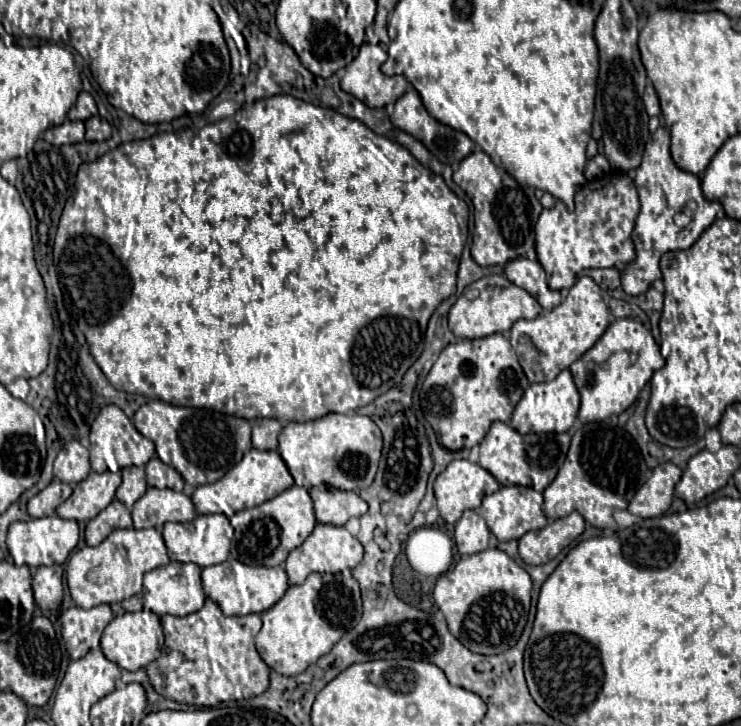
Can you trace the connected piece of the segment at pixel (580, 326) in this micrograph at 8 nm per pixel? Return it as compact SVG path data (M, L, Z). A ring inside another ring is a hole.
M581 276L557 308L543 312L533 320L517 320L511 328L511 346L517 352L529 382L549 382L583 356L601 338L607 326L609 306L603 300L601 288L589 276Z

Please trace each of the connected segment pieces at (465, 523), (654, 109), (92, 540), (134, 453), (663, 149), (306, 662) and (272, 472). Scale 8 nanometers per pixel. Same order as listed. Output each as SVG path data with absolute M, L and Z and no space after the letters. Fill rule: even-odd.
M475 510L463 512L461 520L455 526L455 544L459 554L467 556L467 554L485 550L489 546L489 538L491 538L491 532L485 520Z
M647 82L647 90L645 90L645 96L643 96L643 102L645 102L645 110L649 116L659 116L661 110L659 110L659 100L657 100L657 94L651 86L651 82Z
M99 514L97 518L93 518L89 524L87 524L87 530L85 530L85 540L89 546L97 546L101 544L109 532L113 530L113 526L109 524L107 518L103 518L103 514Z
M107 406L99 412L95 422L91 424L90 463L91 472L113 472L121 474L121 470L129 466L145 466L149 458L155 454L153 442L135 430L135 422L131 422L119 406ZM134 423L134 426L133 426ZM117 456L117 460L115 460Z
M659 128L649 144L645 146L645 154L643 154L643 162L641 166L635 170L635 186L639 192L639 202L641 202L641 210L639 216L635 220L635 230L633 230L633 242L635 242L635 252L637 258L633 262L629 262L623 272L621 272L621 280L623 280L623 290L631 296L643 294L653 280L661 278L661 268L659 268L659 258L663 252L667 250L685 250L691 244L695 244L695 240L701 236L703 230L707 230L717 214L723 210L723 206L717 200L707 200L701 192L701 180L679 168L669 152L669 130L667 128Z
M349 570L339 574L311 574L301 586L289 586L285 596L261 614L263 628L255 636L265 664L283 676L295 676L325 656L345 632L361 620L361 590Z
M251 448L243 456L243 460L235 468L231 468L221 480L217 480L213 484L197 486L191 500L193 500L195 510L199 514L221 512L227 518L231 518L235 512L259 506L261 502L273 498L275 494L279 494L291 486L293 486L293 478L289 474L287 466L283 464L283 458L279 456L277 450L255 450L255 448Z

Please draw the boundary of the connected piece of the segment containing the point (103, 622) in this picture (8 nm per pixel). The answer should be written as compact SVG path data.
M107 604L95 608L69 608L61 614L63 640L73 660L83 658L91 648L99 646L101 632L113 620L113 612Z

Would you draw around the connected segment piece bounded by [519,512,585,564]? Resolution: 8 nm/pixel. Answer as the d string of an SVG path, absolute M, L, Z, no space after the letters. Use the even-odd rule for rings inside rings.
M579 512L549 522L537 532L527 532L519 540L519 554L525 564L547 564L585 530L585 520Z

